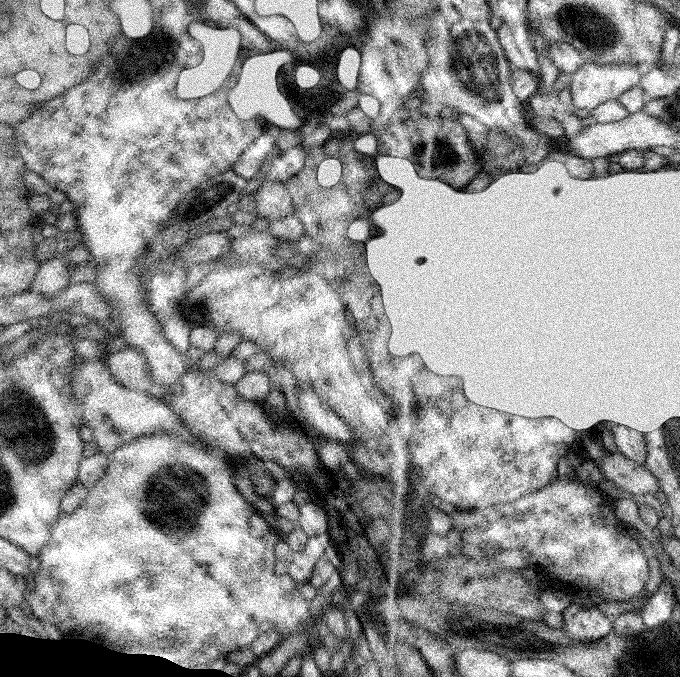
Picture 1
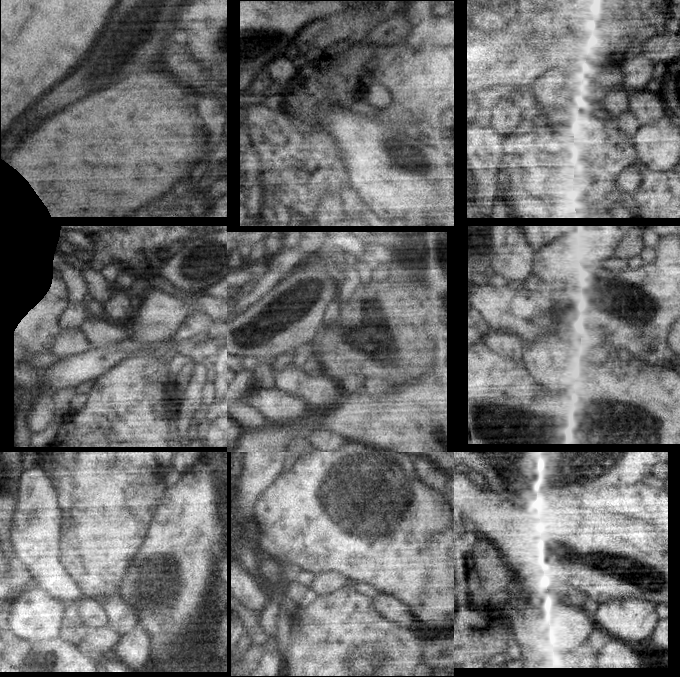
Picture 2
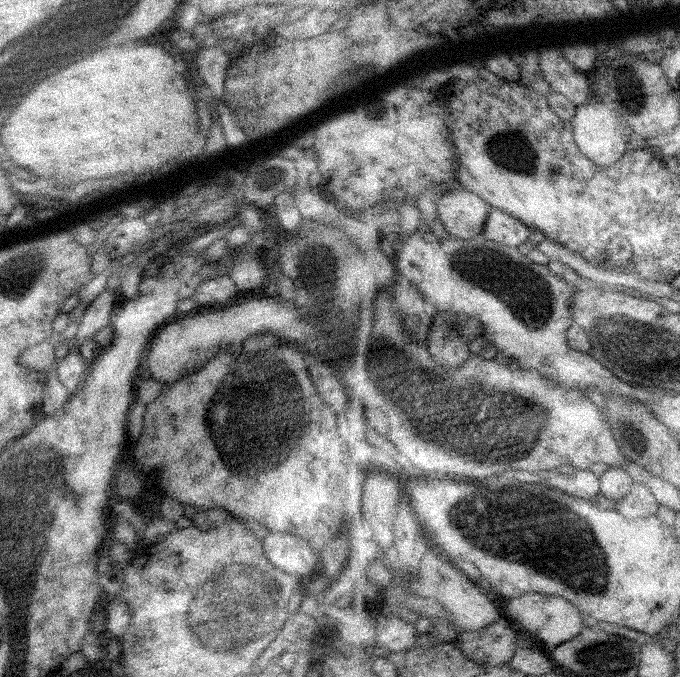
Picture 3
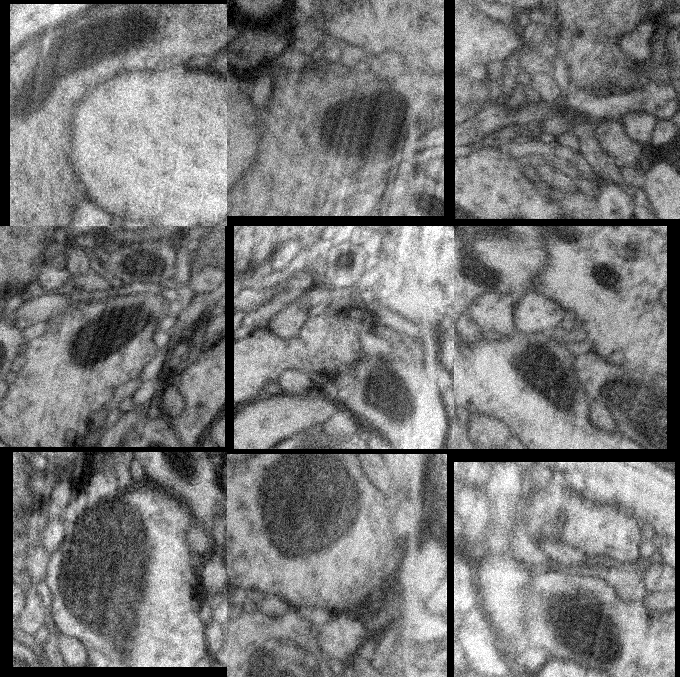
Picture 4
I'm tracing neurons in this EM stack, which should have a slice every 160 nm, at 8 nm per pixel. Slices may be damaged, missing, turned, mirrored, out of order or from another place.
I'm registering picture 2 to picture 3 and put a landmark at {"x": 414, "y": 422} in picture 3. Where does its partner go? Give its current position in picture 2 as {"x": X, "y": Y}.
{"x": 511, "y": 471}

